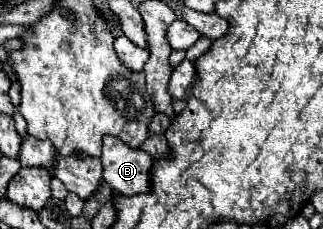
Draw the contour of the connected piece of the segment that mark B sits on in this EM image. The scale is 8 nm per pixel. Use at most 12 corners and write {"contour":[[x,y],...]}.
{"contour":[[104,136],[102,178],[132,196],[150,188],[152,156]]}

